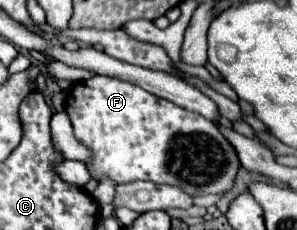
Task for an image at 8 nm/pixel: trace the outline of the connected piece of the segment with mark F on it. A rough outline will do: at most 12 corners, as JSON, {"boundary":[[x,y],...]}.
{"boundary":[[93,75],[65,111],[93,179],[227,193],[219,125]]}

